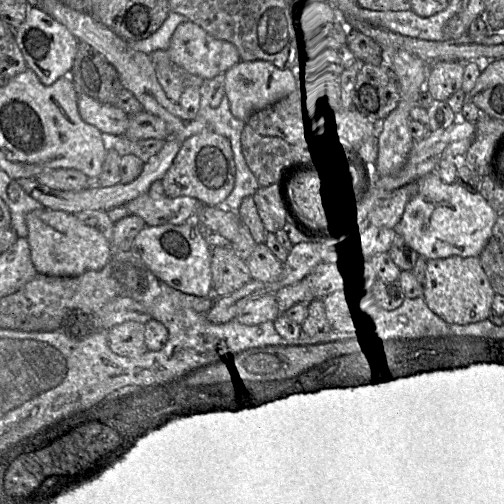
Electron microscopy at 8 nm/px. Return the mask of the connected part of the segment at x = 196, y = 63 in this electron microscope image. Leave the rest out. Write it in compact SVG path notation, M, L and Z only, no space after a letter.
M186 21L175 29L167 49L170 59L184 72L199 76L204 80L226 73L241 61L236 46L228 41L212 37L202 27Z

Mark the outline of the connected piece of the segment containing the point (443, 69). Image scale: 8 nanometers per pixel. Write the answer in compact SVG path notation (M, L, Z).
M435 62L431 65L425 89L436 101L446 101L461 89L464 64L461 62Z

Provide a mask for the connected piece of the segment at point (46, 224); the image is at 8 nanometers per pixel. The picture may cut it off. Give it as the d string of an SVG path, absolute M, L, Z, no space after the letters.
M42 207L29 212L25 222L31 260L38 274L72 277L97 271L111 260L114 253L110 242L97 229L81 222L75 214Z

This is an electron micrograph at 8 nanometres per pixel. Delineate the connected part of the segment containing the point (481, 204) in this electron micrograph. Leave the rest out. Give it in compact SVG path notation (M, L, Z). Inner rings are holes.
M429 173L416 181L416 194L406 204L394 229L399 238L426 260L479 257L497 217L498 213L479 192L470 192L457 182L447 184L436 173Z

